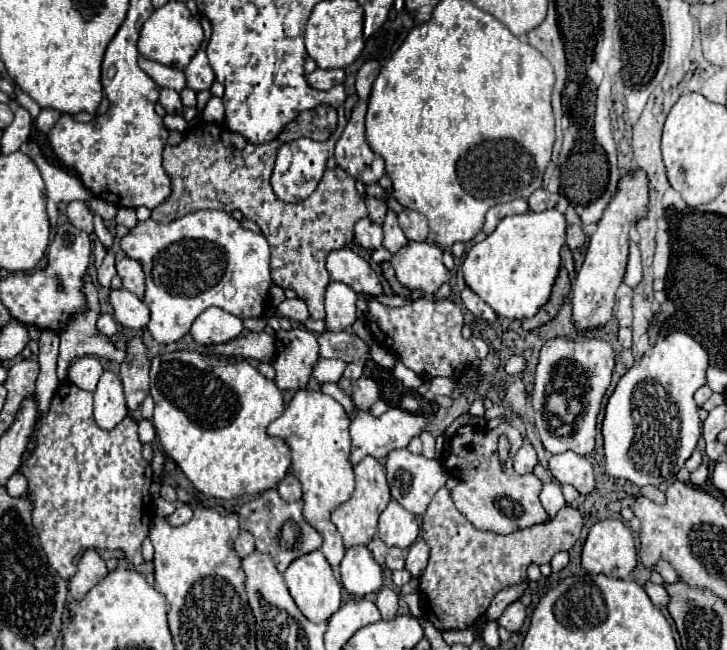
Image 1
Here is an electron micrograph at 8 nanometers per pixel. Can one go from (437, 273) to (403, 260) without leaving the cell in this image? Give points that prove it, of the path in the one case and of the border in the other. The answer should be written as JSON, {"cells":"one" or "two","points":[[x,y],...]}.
{"cells":"one","points":[[420,266]]}

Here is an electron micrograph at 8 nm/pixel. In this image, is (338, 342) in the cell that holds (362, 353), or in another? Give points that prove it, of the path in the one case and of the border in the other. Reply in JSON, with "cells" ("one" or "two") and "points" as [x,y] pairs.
{"cells":"one","points":[[349,351]]}

